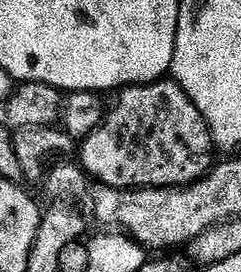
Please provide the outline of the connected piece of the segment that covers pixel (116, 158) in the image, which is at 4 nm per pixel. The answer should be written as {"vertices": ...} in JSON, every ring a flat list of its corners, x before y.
{"vertices":[[160,80,138,86,125,86,114,98,115,103,106,107,101,124,93,128,89,137,82,139,77,150,82,169,96,183,112,186,115,190,147,190,150,186,188,186,204,178,211,167,216,165,215,137,211,134,205,116,201,116,197,104,189,100,189,96,178,82]]}

